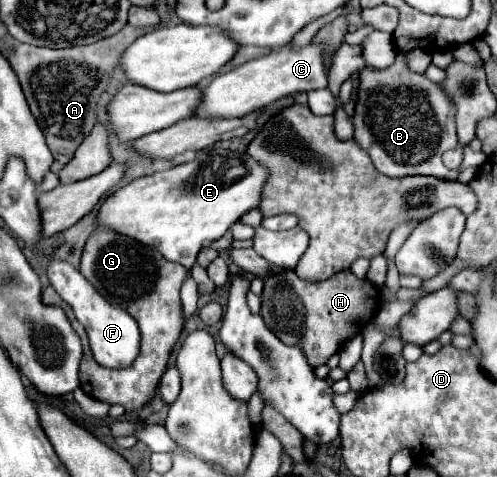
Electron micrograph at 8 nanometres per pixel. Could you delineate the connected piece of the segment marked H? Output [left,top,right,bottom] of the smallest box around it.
[260,269,380,367]

